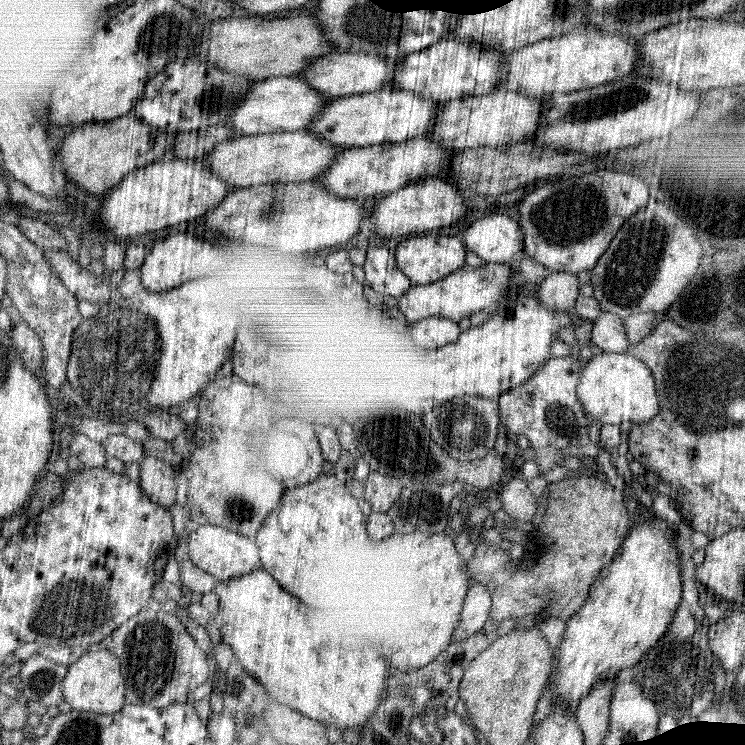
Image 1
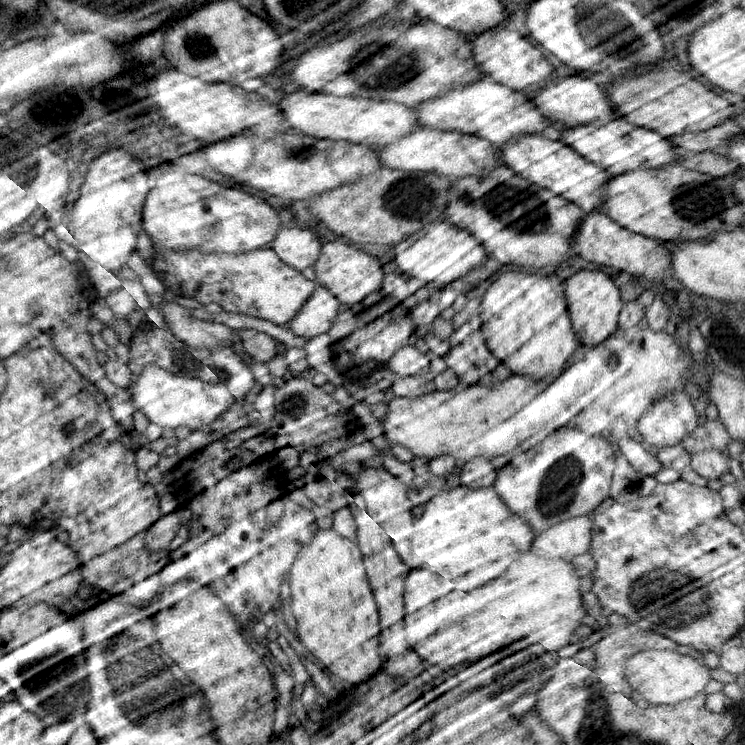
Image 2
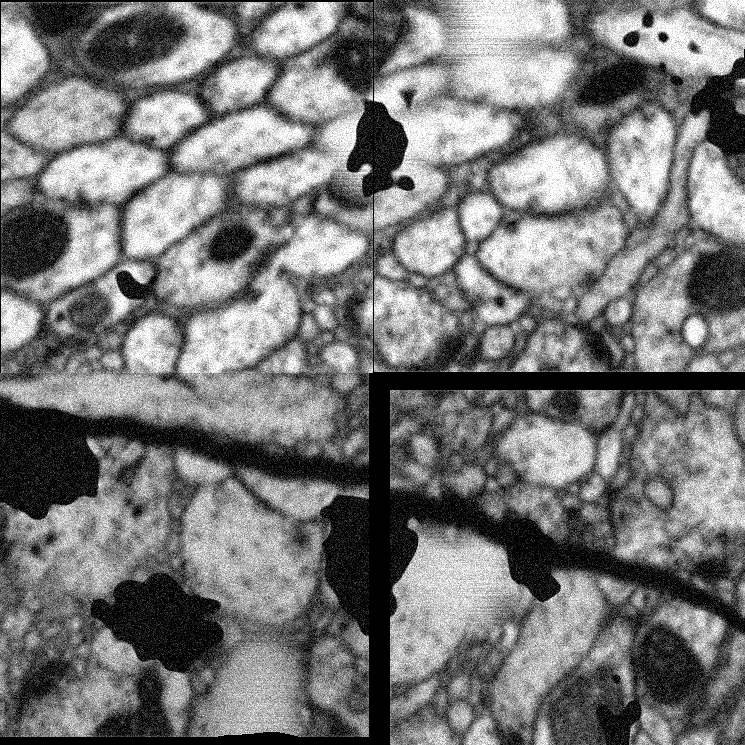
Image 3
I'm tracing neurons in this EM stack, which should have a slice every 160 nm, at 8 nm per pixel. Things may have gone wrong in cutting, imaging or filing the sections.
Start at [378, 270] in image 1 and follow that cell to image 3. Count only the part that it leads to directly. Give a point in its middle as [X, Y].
[495, 302]

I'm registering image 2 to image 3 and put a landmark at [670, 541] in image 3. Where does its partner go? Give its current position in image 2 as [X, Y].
[75, 489]

